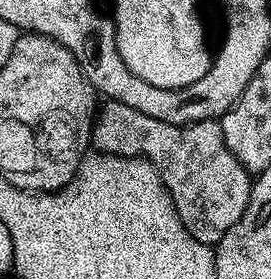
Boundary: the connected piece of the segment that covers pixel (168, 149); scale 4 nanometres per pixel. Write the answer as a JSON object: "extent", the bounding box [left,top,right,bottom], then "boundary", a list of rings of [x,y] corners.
{"extent":[91,101,252,245],"boundary":[[[107,101],[98,108],[94,124],[91,128],[91,141],[94,150],[108,155],[130,156],[138,153],[142,158],[147,159],[159,171],[163,184],[167,186],[167,192],[173,197],[177,213],[181,221],[187,227],[187,231],[194,239],[214,245],[221,237],[245,213],[245,205],[251,196],[252,176],[240,166],[233,157],[231,151],[223,140],[223,124],[214,119],[202,119],[199,123],[180,125],[177,123],[166,123],[157,117],[149,117],[137,109],[133,109],[124,103]]]}

